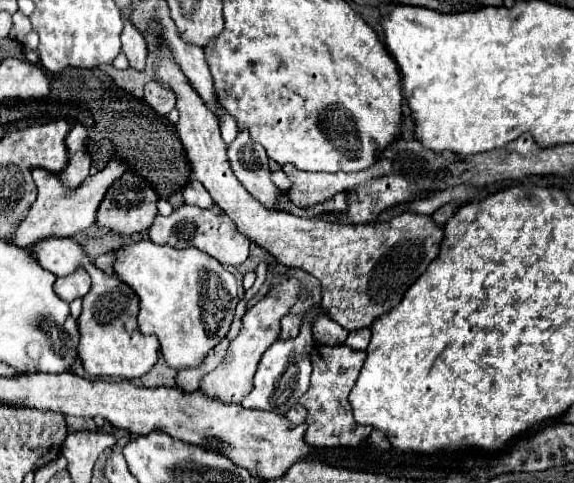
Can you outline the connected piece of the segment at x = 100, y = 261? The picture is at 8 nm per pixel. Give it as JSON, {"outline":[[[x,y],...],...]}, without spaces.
{"outline":[[[108,252],[98,256],[94,261],[94,264],[96,264],[96,266],[98,266],[103,272],[106,272],[108,276],[112,276],[114,274],[113,263],[115,259],[115,254],[113,252]]]}

